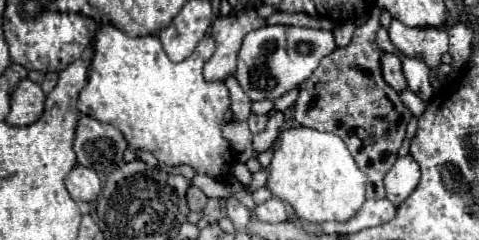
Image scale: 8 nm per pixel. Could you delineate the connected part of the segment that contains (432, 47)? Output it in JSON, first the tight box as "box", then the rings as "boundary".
{"box":[389,18,447,68],"boundary":[[[397,18],[389,26],[389,38],[397,50],[405,56],[419,56],[429,68],[441,64],[441,56],[447,52],[447,30],[439,28],[409,28]]]}

